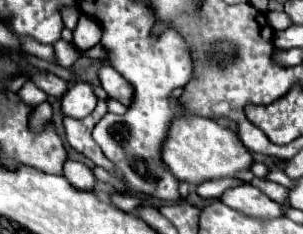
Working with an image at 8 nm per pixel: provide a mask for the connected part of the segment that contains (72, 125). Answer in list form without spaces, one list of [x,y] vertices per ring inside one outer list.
[[[98,101],[96,109],[94,109],[88,117],[84,117],[84,119],[64,117],[63,125],[66,127],[68,143],[70,143],[76,151],[84,153],[92,163],[96,163],[96,165],[104,167],[108,173],[116,175],[116,165],[114,165],[110,159],[106,159],[106,155],[102,153],[102,149],[100,149],[100,147],[94,143],[94,139],[92,139],[92,129],[94,129],[96,121],[100,121],[100,117],[102,117],[104,113],[106,113],[106,103],[104,103],[104,101]]]

